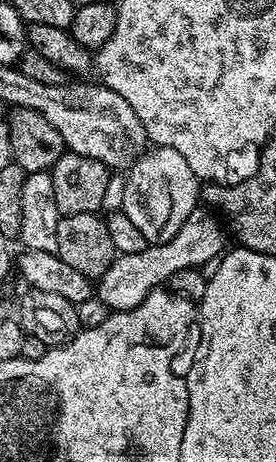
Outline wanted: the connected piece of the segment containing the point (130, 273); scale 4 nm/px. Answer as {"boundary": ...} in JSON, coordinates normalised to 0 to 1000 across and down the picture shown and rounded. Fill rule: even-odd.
{"boundary":[[[717,448],[685,461],[670,485],[609,524],[536,528],[500,548],[428,550],[395,582],[370,593],[344,617],[344,643],[384,660],[395,673],[464,673],[493,667],[547,630],[601,615],[627,591],[659,582],[725,582],[743,569],[790,558],[819,537],[804,476],[743,448]]]}

